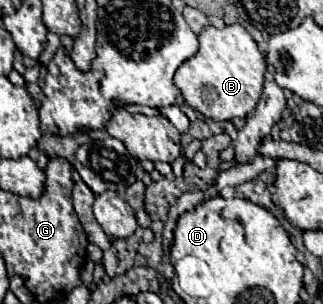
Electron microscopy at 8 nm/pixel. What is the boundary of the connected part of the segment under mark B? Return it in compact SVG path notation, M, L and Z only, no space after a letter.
M238 23L216 29L208 25L200 35L200 49L194 57L184 61L176 73L174 83L180 87L184 101L214 121L244 119L254 111L264 83L266 59L252 35Z

